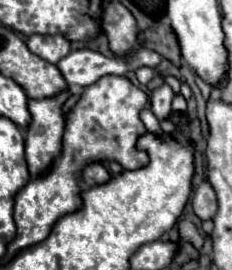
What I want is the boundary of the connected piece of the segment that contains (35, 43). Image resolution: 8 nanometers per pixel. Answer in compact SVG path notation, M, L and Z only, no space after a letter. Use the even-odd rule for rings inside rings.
M33 34L27 38L27 46L33 54L37 54L39 58L57 64L61 58L65 58L71 50L71 44L63 38L63 36L39 36Z

